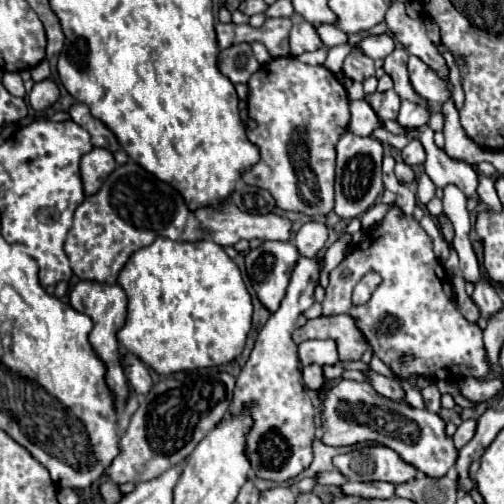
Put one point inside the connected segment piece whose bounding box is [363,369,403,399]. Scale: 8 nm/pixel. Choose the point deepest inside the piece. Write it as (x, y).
(389, 387)

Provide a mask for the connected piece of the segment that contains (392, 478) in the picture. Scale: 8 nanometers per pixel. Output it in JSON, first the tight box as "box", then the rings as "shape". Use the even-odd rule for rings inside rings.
{"box":[333,445,417,485],"shape":[[[383,445],[337,455],[333,465],[351,481],[389,481],[399,485],[413,479],[417,473],[413,465],[407,465],[393,449]]]}

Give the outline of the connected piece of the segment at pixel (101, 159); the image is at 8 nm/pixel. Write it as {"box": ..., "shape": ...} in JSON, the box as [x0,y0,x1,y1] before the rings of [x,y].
{"box":[81,147,115,195],"shape":[[[93,147],[89,153],[85,153],[81,157],[81,179],[85,195],[97,193],[101,181],[105,181],[105,177],[109,177],[113,169],[115,169],[115,159],[111,151]]]}

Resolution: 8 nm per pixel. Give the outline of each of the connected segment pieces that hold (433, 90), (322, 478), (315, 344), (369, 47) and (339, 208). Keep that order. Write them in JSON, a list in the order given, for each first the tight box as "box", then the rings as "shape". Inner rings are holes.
[{"box":[409,57,449,103],"shape":[[[409,57],[409,79],[415,93],[427,103],[443,103],[449,97],[449,83],[429,69],[419,57]]]},{"box":[315,471,345,485],"shape":[[[331,471],[331,473],[317,473],[315,475],[319,485],[343,485],[345,477],[339,471]]]},{"box":[299,339,339,367],"shape":[[[333,339],[303,341],[299,345],[299,359],[301,359],[303,365],[311,365],[311,363],[317,363],[321,367],[325,367],[325,365],[337,365],[339,363],[337,343]]]},{"box":[355,33,395,59],"shape":[[[381,33],[381,35],[367,35],[363,37],[361,41],[355,43],[367,57],[371,59],[385,59],[393,49],[395,49],[395,43],[393,39],[387,35],[387,33]]]},{"box":[333,131,383,219],"shape":[[[345,131],[337,141],[335,149],[337,149],[337,167],[335,167],[335,209],[333,211],[341,219],[353,219],[365,213],[383,193],[383,181],[381,181],[383,147],[373,137],[359,137],[351,131]]]}]

